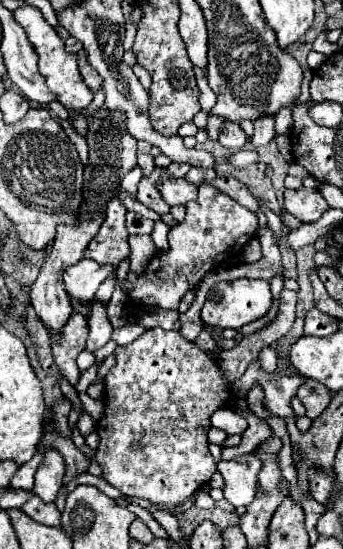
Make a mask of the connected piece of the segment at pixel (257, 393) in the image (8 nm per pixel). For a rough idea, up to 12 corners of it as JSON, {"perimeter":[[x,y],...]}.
{"perimeter":[[255,383],[247,396],[251,411],[260,419],[273,416],[263,406],[264,391]]}

